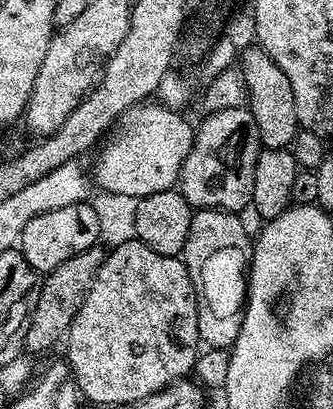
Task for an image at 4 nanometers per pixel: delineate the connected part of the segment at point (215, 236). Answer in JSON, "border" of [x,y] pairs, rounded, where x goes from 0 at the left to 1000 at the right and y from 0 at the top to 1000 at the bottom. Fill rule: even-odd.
{"border":[[[586,511],[565,557],[565,587],[541,623],[595,726],[595,822],[649,853],[676,858],[721,822],[739,760],[739,694],[757,619],[757,572],[739,565],[712,521],[688,513]]]}

